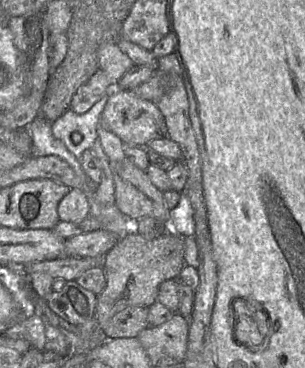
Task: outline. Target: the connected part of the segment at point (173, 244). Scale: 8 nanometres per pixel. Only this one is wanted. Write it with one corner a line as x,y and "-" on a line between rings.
169,230
154,240
145,240
136,231
129,231
119,239
101,262
106,277
106,287
97,295
96,319
98,326
104,330
110,319
128,306
149,307
152,305
157,300
159,285
165,280
177,279
184,266
184,238
174,231

